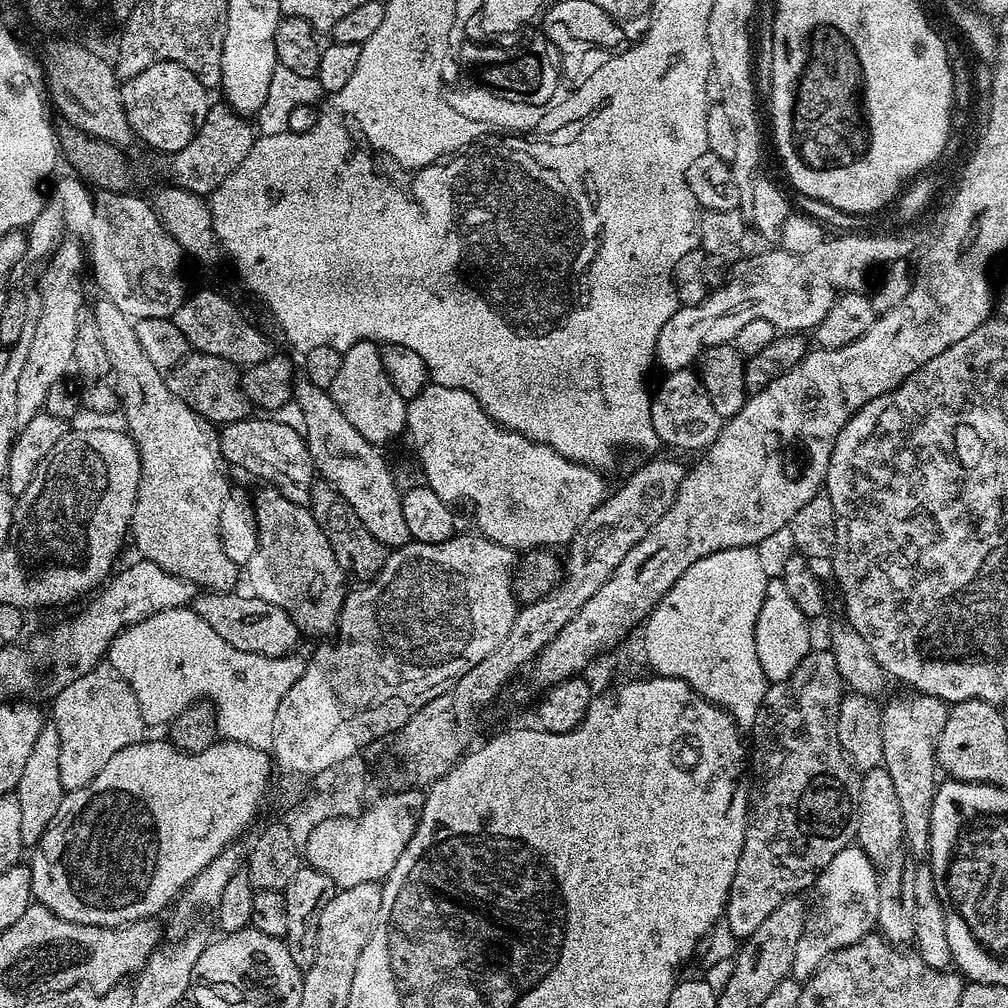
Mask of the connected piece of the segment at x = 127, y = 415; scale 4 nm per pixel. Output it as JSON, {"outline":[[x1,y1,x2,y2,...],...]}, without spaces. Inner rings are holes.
{"outline":[[100,298,96,309,90,312,90,318,98,326,98,334,102,337,102,346,106,346,106,358,110,362,111,379,119,403,124,404,124,420,126,431,135,440,140,451,140,481,138,482,138,498,132,515,130,529,131,539,136,539,136,548,141,557,174,574,178,578,188,580,197,589,210,592,232,592,237,586,236,579,241,579,241,569,222,550,222,538,218,530,218,514,222,510,222,502,226,502,226,494,230,487,228,472,230,465,224,459,220,445,220,433,217,425,198,414,182,398,178,398,170,390,165,373,146,358,146,350,142,350,138,342,138,334,134,320,118,310,118,306,107,298]]}

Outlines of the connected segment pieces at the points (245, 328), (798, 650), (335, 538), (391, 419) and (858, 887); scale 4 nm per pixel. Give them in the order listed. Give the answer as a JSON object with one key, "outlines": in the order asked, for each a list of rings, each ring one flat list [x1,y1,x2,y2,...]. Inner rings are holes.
{"outlines":[[[193,291,178,307,174,319,178,330,186,334,189,345,197,352,226,358,237,366,261,364,270,356,267,338,220,292]],[[769,577,766,586,766,598,759,610,758,622,755,623,755,649,758,662,769,683,785,680,797,668,798,663,807,659,810,649,810,620,794,603,794,598,787,593,783,577]],[[320,478,312,485,306,507,314,522,318,522,322,534,326,534,326,542,330,542,330,550,334,550,334,558,338,558,338,566,342,566,344,573,351,579,353,576,356,582,375,580,390,550,378,542,378,538,374,538,366,526,362,526,358,514,354,514,354,506,350,506,350,502,346,502,346,498,342,498,342,494,330,486,330,482]],[[359,340,357,344,350,346,350,350,343,352,342,367,334,377,330,391,338,410,346,414,350,426,354,426,354,430,358,430,358,434,362,434,366,442,385,446,384,444,390,443,395,436,405,435,408,427,406,422,408,405,402,394,394,390,382,366,380,350,381,345,371,340]],[[859,846,834,854,814,885,816,901,811,902,804,932,794,951,791,975,803,982,817,972,832,953,858,942,877,927,879,875,877,865]]]}

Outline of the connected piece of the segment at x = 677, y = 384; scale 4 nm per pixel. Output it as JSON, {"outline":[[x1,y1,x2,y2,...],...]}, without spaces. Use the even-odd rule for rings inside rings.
{"outline":[[692,368,667,373,663,378,665,380,661,382,660,389,657,392,655,389,652,396,650,410,650,418,654,422,660,444,669,444,684,452,703,453,714,442,714,438,718,438,722,423,718,410,714,410,714,402,710,402,710,394,706,394,699,375]]}

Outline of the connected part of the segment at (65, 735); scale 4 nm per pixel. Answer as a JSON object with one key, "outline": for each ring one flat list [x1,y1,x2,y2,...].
{"outline":[[107,662,95,664,86,674,74,678,66,687,55,693,56,701,52,704,51,723,58,730,58,742,62,742,62,750,58,750,58,774,62,777,62,786,65,790,85,788,93,778,118,754,118,750,126,750,126,746,137,744,145,739,146,725,142,718,142,710,138,706,138,698,134,698,134,690]]}

